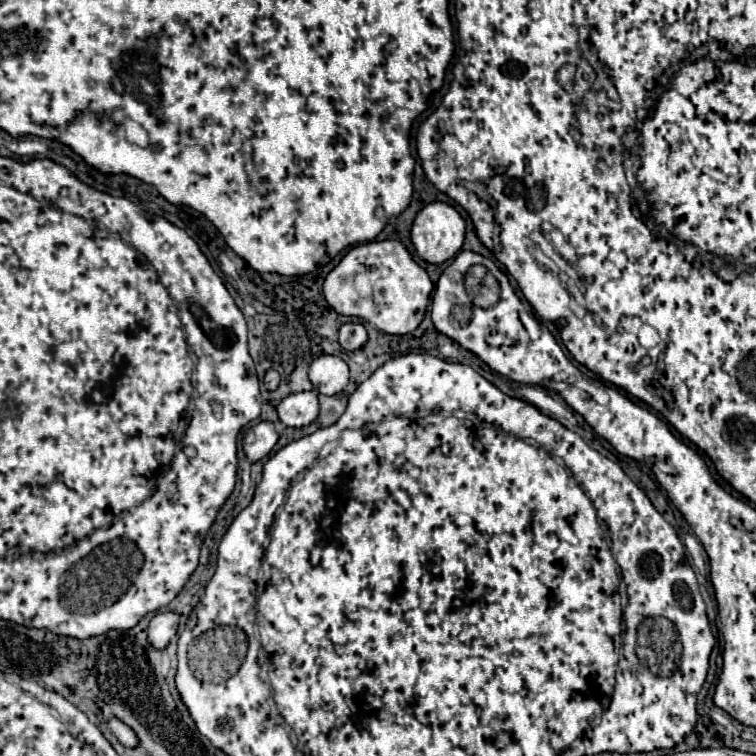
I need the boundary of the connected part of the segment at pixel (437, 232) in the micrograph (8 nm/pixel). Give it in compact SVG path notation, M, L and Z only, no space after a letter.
M430 203L414 219L412 243L428 263L444 263L456 257L466 235L466 221L448 203Z

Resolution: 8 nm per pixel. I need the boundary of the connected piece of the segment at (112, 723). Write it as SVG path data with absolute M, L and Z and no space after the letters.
M110 719L110 721L108 721L108 727L110 727L110 731L116 735L116 739L118 739L124 747L136 747L136 745L138 745L136 733L134 733L128 725L124 725L120 719Z

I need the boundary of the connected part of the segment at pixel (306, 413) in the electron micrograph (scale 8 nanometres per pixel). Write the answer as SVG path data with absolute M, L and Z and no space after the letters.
M318 391L292 393L278 405L278 417L286 427L306 427L318 417Z

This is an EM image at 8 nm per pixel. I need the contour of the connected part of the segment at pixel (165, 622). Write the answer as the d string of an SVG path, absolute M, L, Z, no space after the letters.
M176 611L156 613L150 621L150 627L148 627L148 641L154 647L164 649L170 643L170 639L176 635L178 621L180 621L180 615Z

